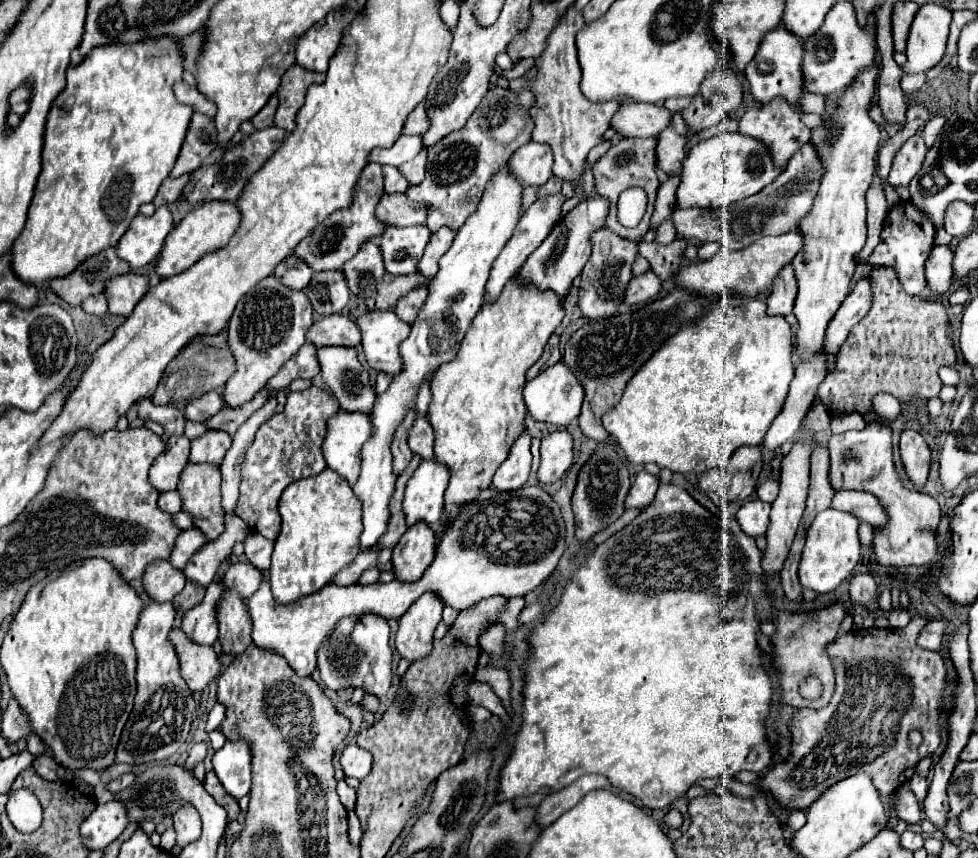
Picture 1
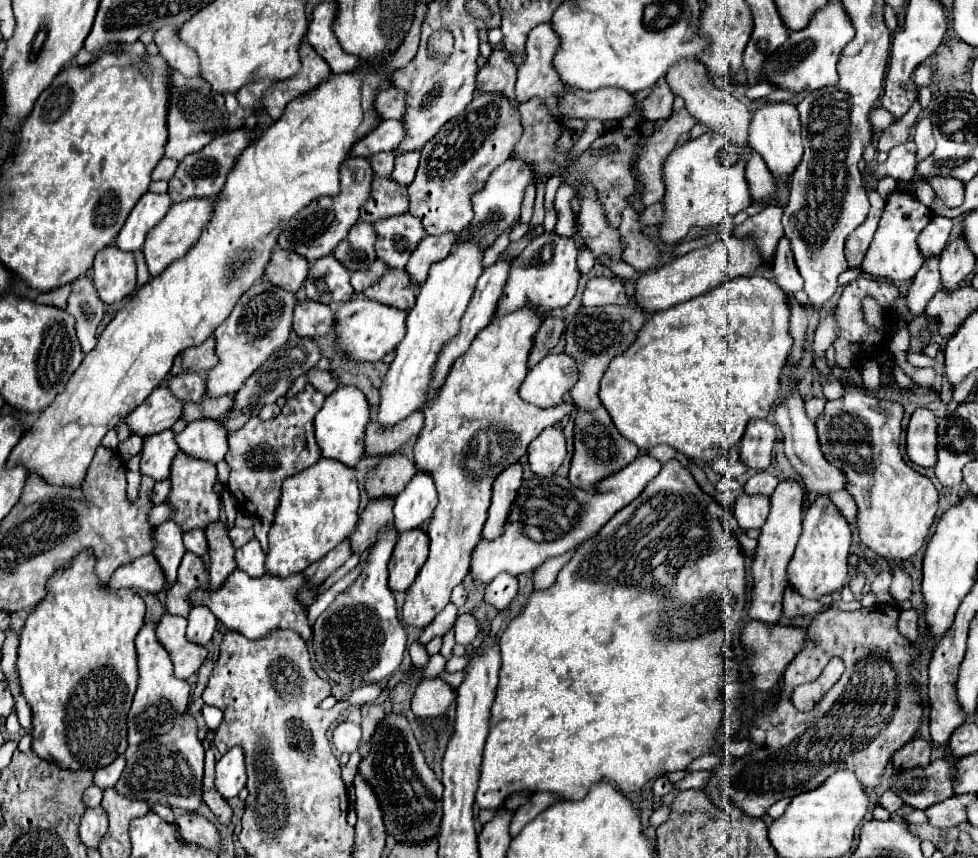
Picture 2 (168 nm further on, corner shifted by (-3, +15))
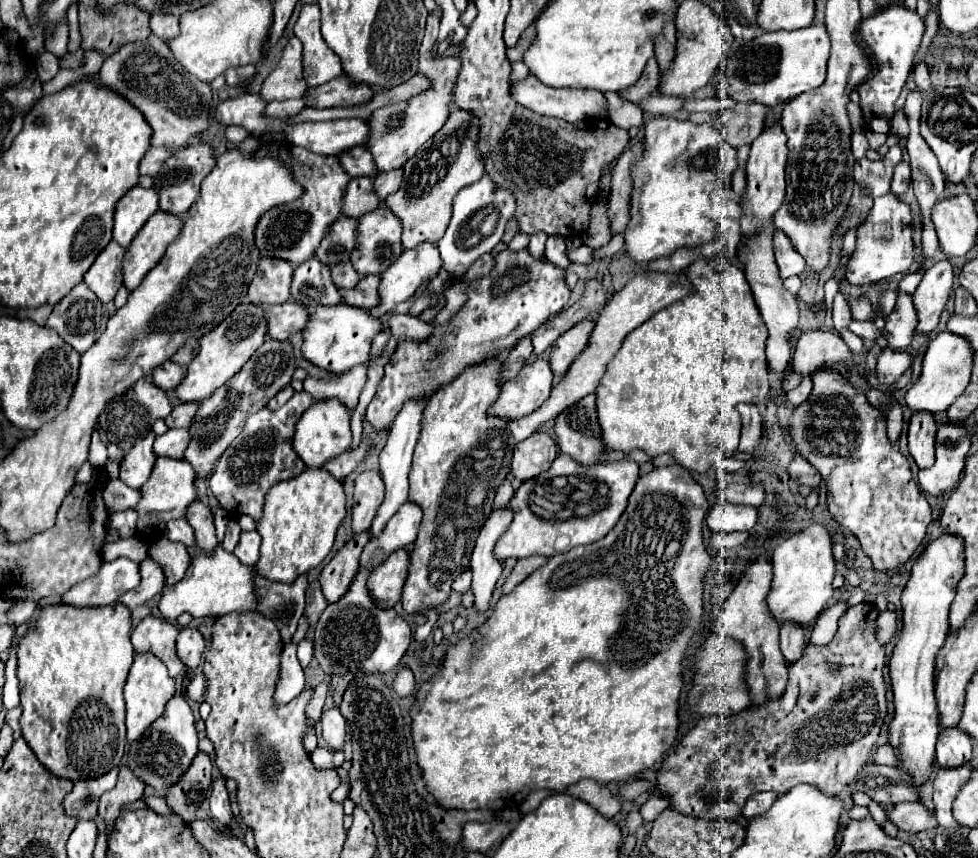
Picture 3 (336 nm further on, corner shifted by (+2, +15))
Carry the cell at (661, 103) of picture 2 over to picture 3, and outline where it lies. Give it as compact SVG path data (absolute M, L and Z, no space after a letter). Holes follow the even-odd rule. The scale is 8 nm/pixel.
M650 59L636 85L632 85L626 91L620 91L620 95L632 103L640 103L642 99L658 93L658 87L660 87L660 67L654 59Z

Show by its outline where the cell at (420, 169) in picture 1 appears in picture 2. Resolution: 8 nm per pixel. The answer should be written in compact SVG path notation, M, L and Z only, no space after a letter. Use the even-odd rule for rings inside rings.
M419 151L415 153L403 153L403 157L395 157L395 169L391 173L391 179L399 185L409 185L415 177L419 165Z

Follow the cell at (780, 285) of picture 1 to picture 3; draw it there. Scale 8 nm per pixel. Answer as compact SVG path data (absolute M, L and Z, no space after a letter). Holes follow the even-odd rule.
M774 231L774 255L782 279L804 273L804 259L798 257L790 239L782 231Z

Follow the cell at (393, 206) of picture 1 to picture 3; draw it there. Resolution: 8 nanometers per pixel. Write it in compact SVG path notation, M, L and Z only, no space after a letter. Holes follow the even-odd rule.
M356 177L346 187L342 215L358 219L370 213L374 207L380 207L380 203L380 197L374 193L374 181L370 177Z

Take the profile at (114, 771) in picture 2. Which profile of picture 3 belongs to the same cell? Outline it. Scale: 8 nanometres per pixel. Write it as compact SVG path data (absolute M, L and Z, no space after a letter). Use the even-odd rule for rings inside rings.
M112 769L110 773L104 773L96 779L82 779L74 781L74 789L64 799L64 811L66 815L74 815L78 819L94 819L98 811L98 799L104 791L110 791L116 785L118 769Z

